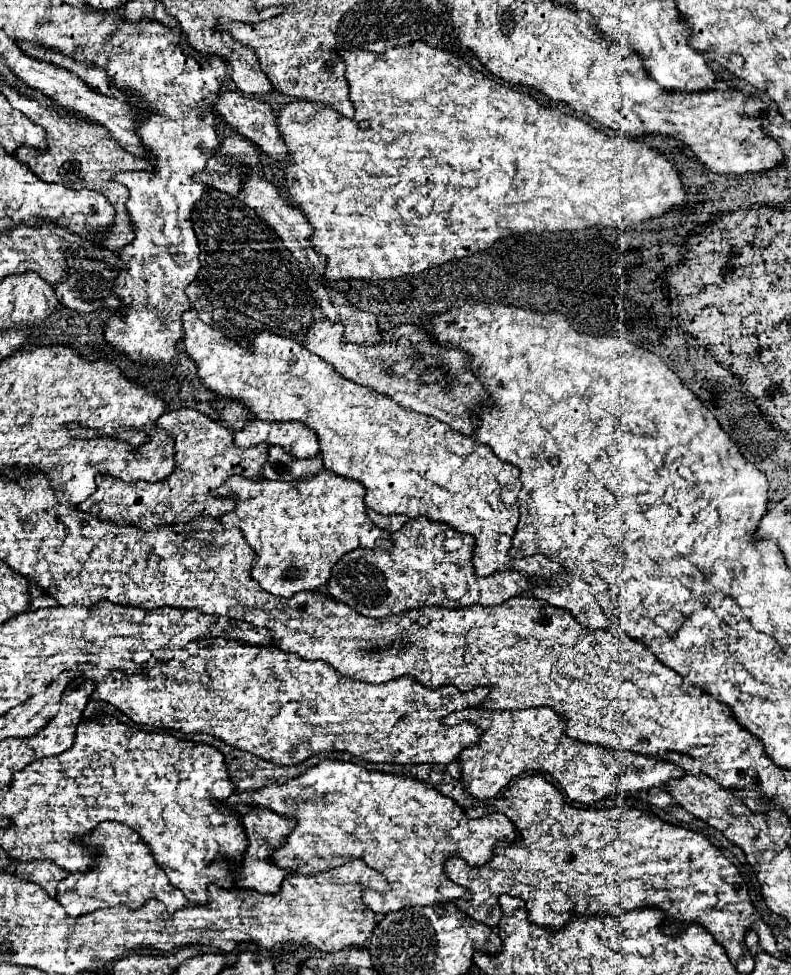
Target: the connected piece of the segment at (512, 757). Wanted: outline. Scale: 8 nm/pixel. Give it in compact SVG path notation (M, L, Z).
M550 707L520 711L480 711L464 709L444 717L446 725L462 721L482 729L476 745L458 755L460 781L468 795L476 799L494 799L512 779L524 771L550 773L574 803L592 803L614 791L642 791L662 787L668 779L682 777L682 767L668 761L656 761L630 751L614 751L610 747L574 741L564 733L564 719Z

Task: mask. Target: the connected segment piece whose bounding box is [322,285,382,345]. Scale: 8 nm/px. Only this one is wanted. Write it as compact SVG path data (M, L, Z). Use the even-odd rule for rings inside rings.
M325 286L330 295L330 305L322 305L322 317L326 317L332 323L344 325L344 343L354 345L378 345L382 341L382 329L378 325L378 319L374 313L366 309L358 309L350 305L348 297L336 289Z

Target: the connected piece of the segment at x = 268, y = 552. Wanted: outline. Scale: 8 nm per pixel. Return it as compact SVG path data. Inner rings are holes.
M318 471L310 479L300 481L252 481L240 475L232 475L214 491L214 495L230 497L234 499L236 507L226 513L220 521L224 525L234 525L242 531L246 543L254 549L258 561L254 561L254 567L250 569L250 577L268 593L280 595L280 597L292 597L300 591L314 591L322 585L326 585L330 577L330 569L334 563L348 551L354 551L356 547L374 547L378 539L388 537L386 531L378 529L368 517L366 517L366 505L364 505L364 487L358 481L342 479L340 475L334 475L332 471Z

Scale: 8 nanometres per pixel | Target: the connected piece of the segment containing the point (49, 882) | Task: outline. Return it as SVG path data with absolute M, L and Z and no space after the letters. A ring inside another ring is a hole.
M42 861L42 863L16 863L6 867L6 871L10 871L12 875L18 875L18 879L30 879L32 883L40 885L50 897L56 897L56 887L58 883L70 875L68 871L60 869L58 865L50 863L50 861Z

